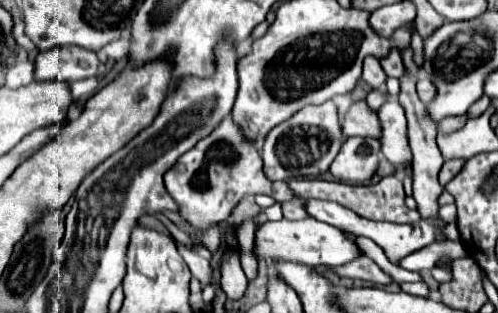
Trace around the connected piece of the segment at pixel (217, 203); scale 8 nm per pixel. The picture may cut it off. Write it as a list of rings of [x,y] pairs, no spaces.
[[[225,117],[207,137],[203,137],[195,149],[179,157],[177,165],[165,173],[167,193],[179,207],[179,215],[193,227],[195,233],[189,235],[193,245],[201,245],[201,233],[225,221],[231,215],[231,209],[251,193],[267,193],[277,201],[291,201],[293,191],[285,181],[267,181],[263,177],[263,161],[251,141],[247,141],[241,127]]]

